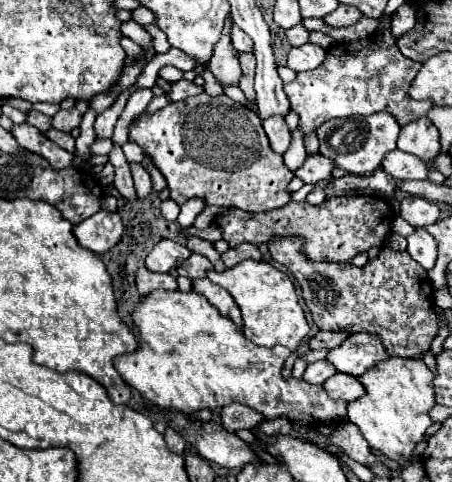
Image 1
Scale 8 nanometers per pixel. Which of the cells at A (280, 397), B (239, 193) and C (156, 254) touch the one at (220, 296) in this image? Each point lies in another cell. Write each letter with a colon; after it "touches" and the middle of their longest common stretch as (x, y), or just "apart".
A: touches (217, 309)
B: apart
C: apart

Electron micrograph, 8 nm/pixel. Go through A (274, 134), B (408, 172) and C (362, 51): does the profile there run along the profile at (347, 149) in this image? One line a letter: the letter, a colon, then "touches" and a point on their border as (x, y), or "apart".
A: apart
B: touches (385, 155)
C: touches (354, 115)

